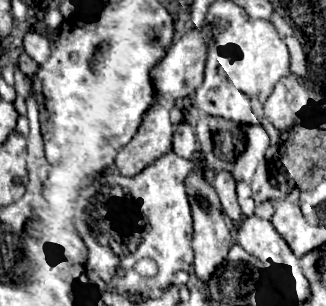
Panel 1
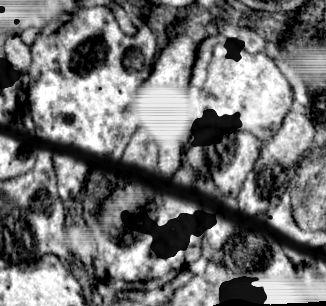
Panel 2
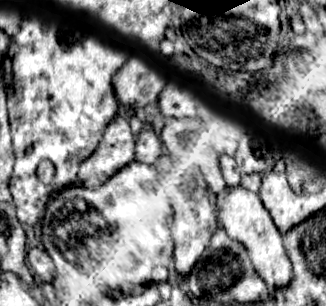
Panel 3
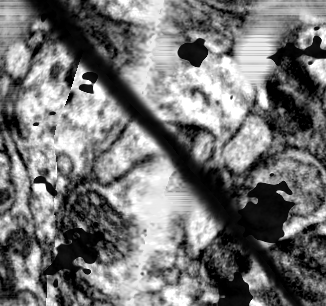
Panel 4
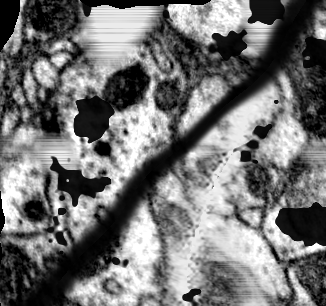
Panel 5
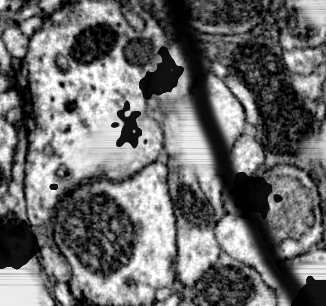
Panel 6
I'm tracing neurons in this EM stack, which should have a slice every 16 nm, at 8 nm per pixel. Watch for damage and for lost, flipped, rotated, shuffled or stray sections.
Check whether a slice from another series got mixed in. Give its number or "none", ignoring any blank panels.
none

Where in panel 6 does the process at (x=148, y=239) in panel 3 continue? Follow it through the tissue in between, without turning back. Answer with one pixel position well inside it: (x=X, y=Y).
(x=113, y=233)

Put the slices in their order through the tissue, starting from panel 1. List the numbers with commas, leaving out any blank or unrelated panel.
1, 3, 4, 2, 5, 6

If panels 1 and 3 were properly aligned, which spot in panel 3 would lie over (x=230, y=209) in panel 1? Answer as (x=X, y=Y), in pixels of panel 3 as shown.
(x=215, y=184)

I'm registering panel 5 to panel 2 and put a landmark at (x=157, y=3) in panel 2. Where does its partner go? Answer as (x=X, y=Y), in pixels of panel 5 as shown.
(x=190, y=41)

